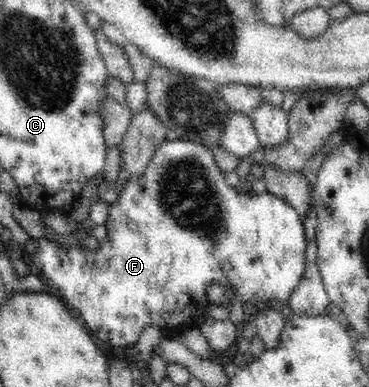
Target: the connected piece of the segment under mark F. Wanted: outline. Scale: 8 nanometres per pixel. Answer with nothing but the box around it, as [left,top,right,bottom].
[24,138,308,350]

